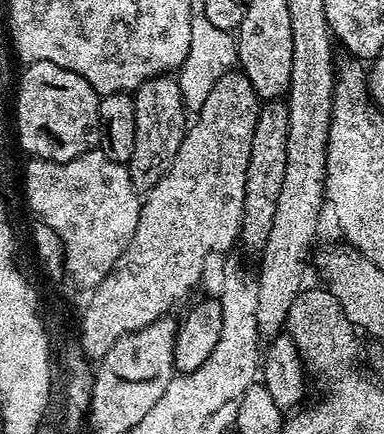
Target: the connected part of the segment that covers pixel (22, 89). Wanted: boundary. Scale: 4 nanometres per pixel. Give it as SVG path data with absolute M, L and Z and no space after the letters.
M38 60L37 62L29 62L23 67L24 71L20 74L20 83L16 86L16 134L20 137L20 146L26 153L32 154L33 159L41 162L69 162L78 156L82 156L87 150L97 149L99 140L102 138L102 119L100 116L100 99L101 95L94 92L94 88L90 88L90 84L86 84L86 80L82 80L82 76L78 76L78 72L70 72L70 68L58 68L58 64L50 64L50 60Z

